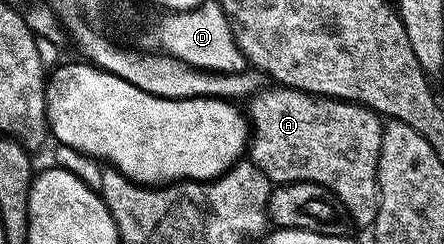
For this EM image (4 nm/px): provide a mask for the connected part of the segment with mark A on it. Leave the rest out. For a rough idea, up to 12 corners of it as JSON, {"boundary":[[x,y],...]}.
{"boundary":[[264,88],[249,161],[317,183],[359,225],[379,214],[385,121],[350,101]]}

